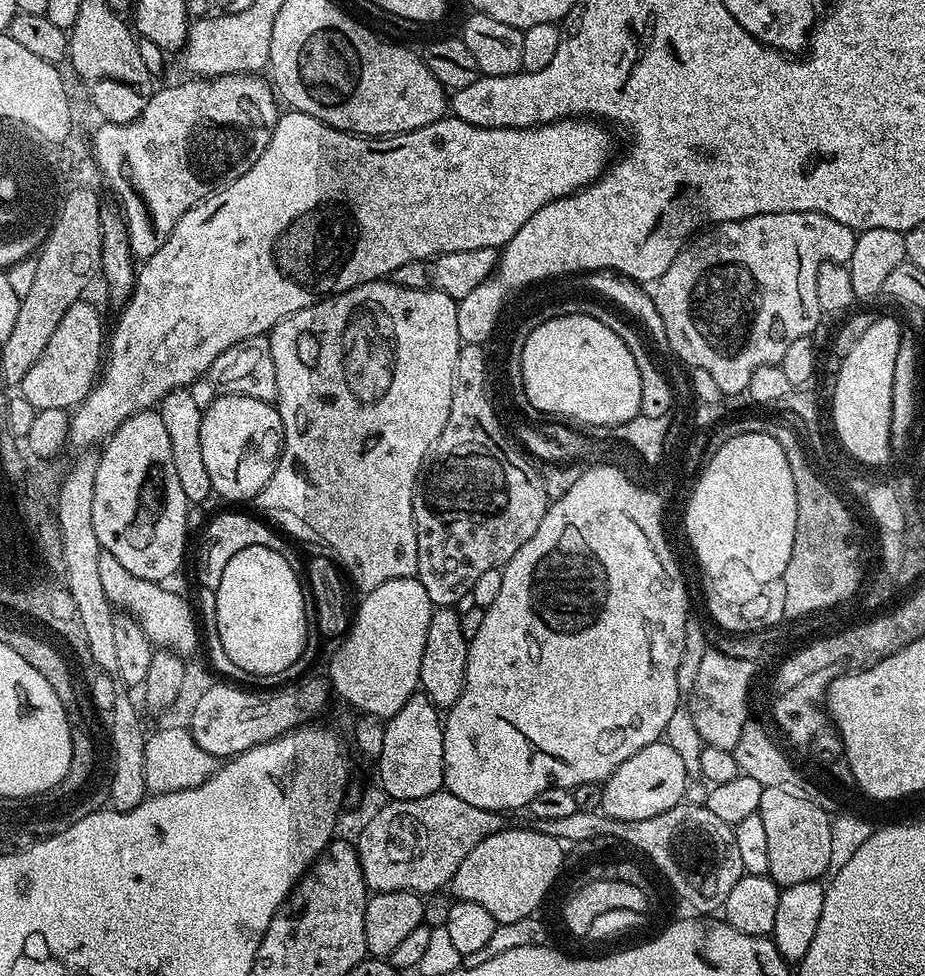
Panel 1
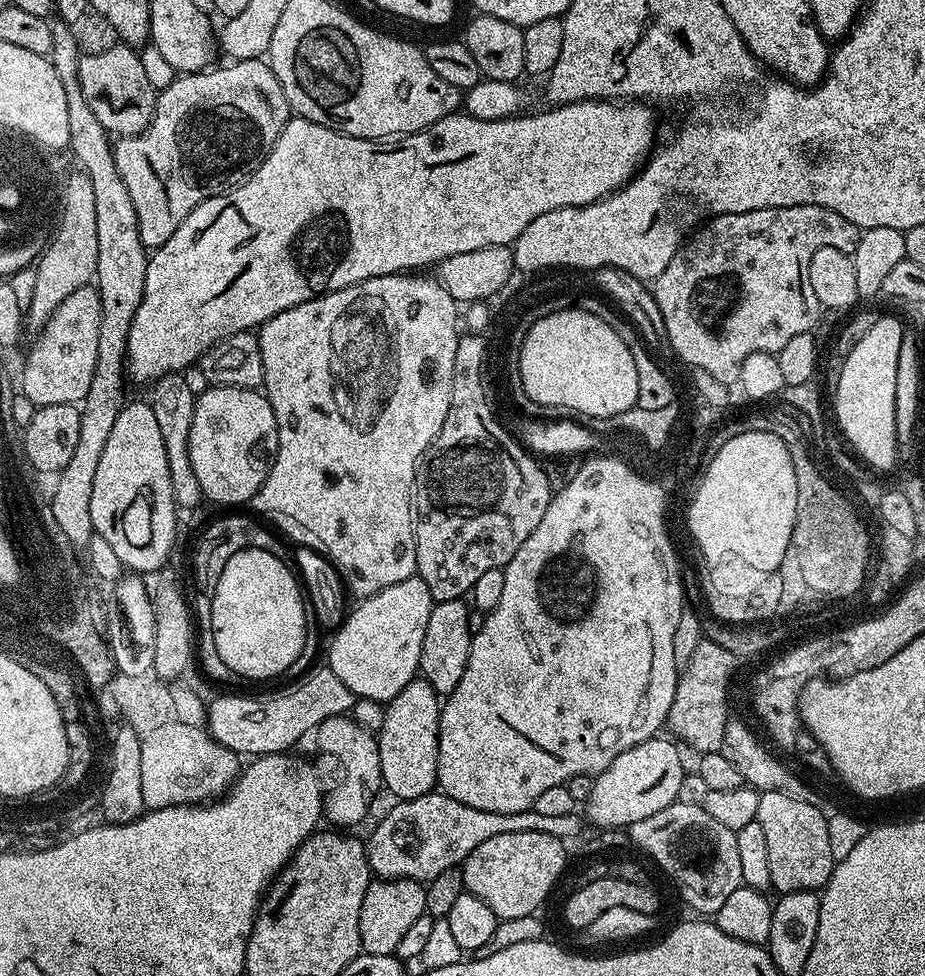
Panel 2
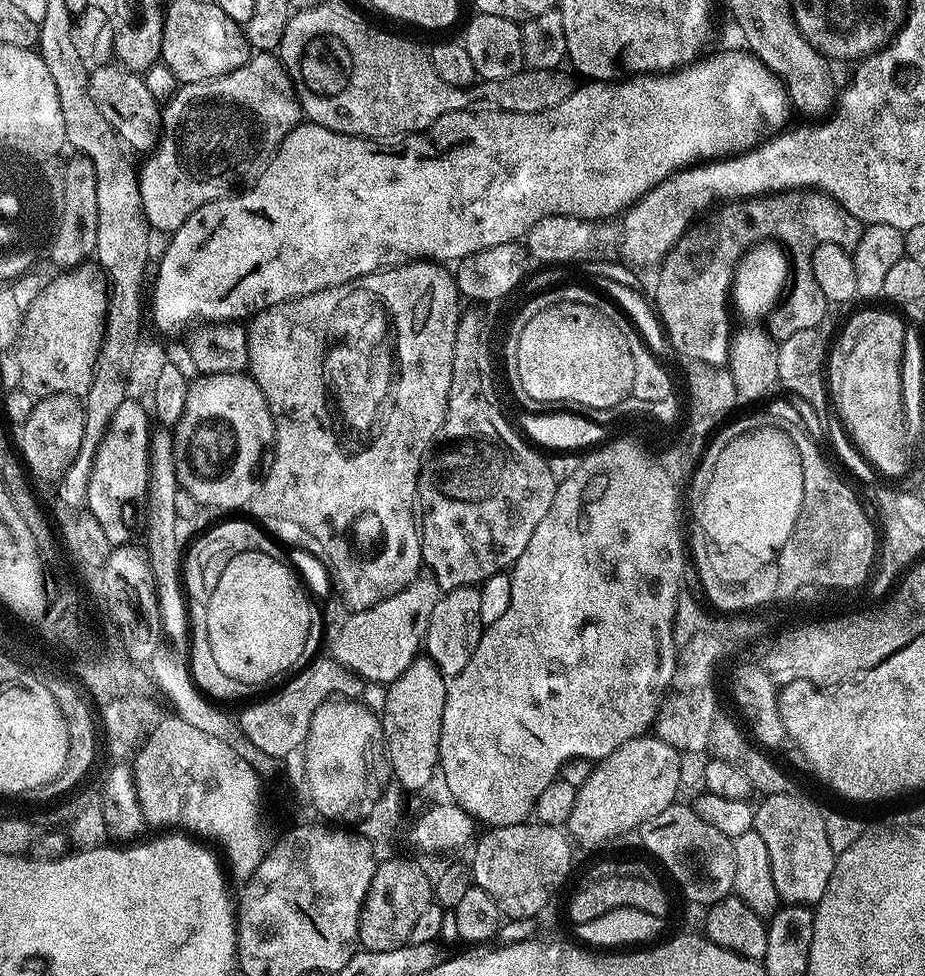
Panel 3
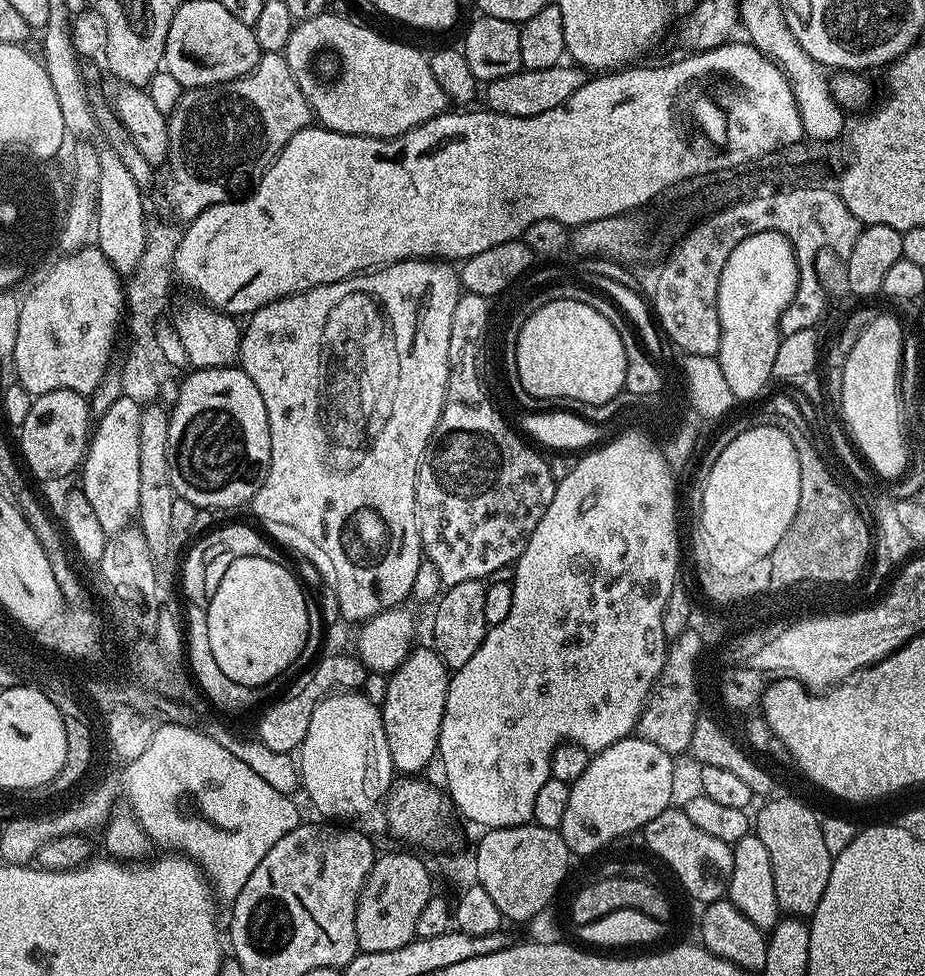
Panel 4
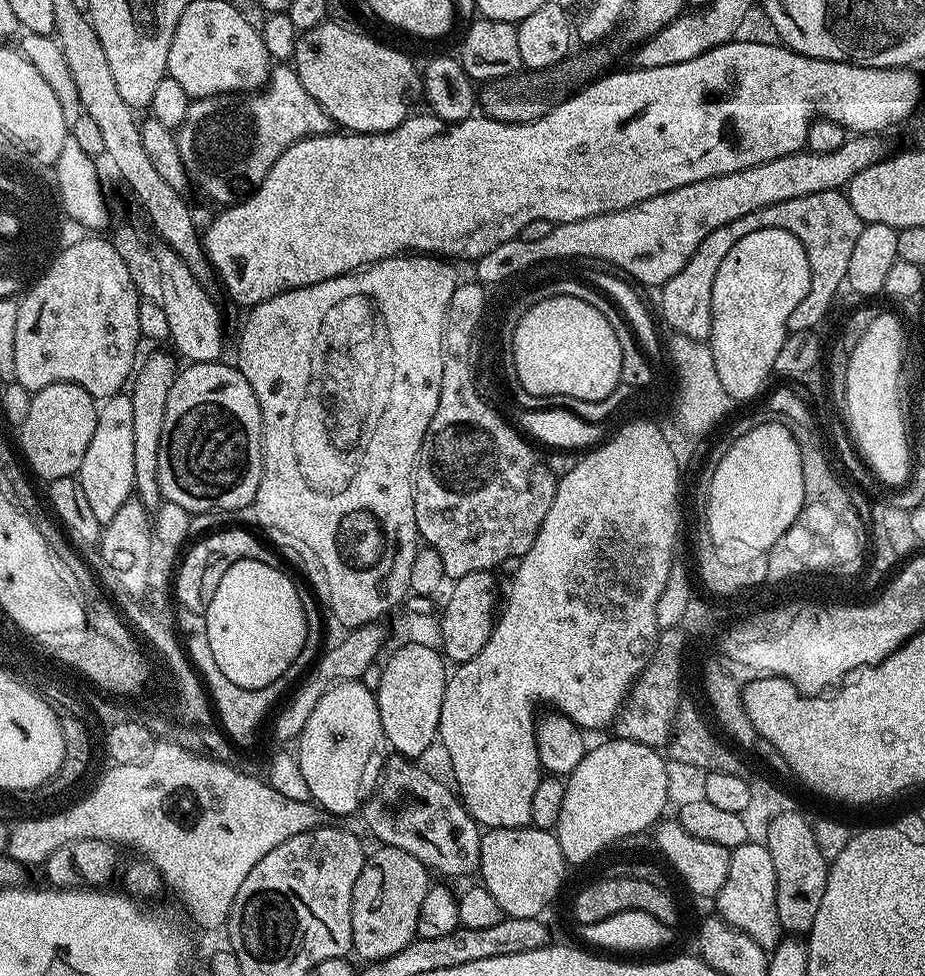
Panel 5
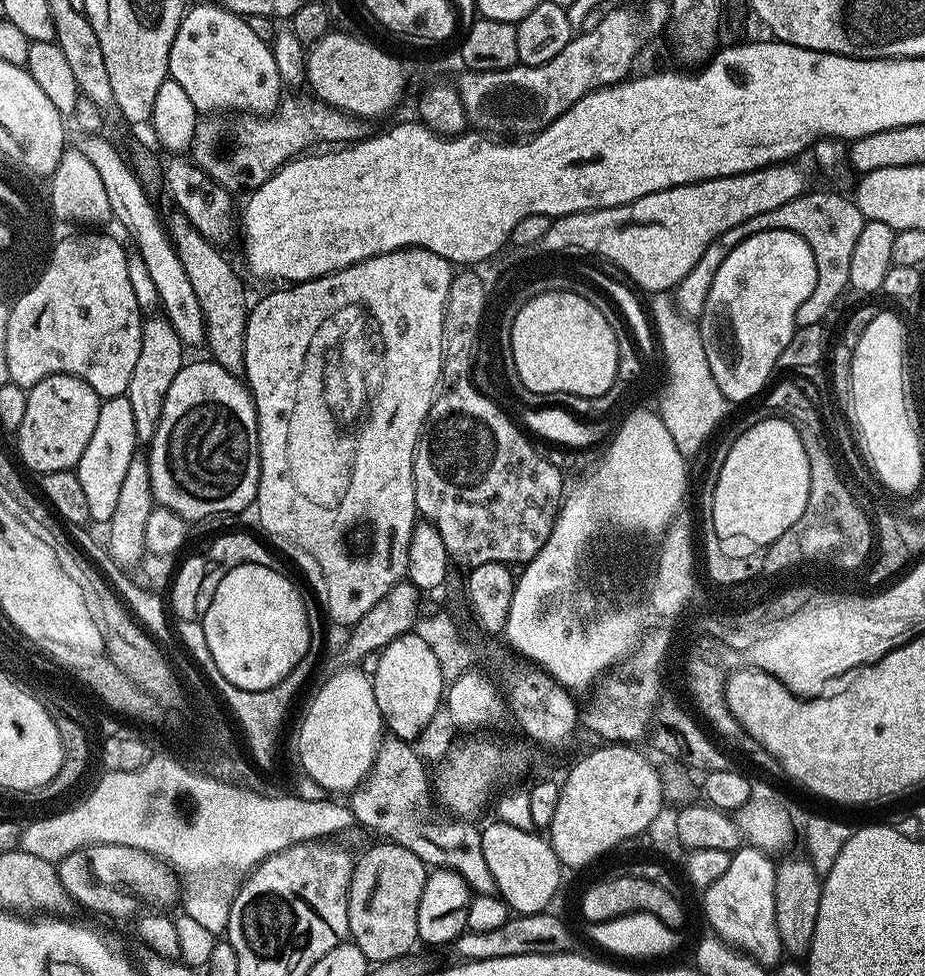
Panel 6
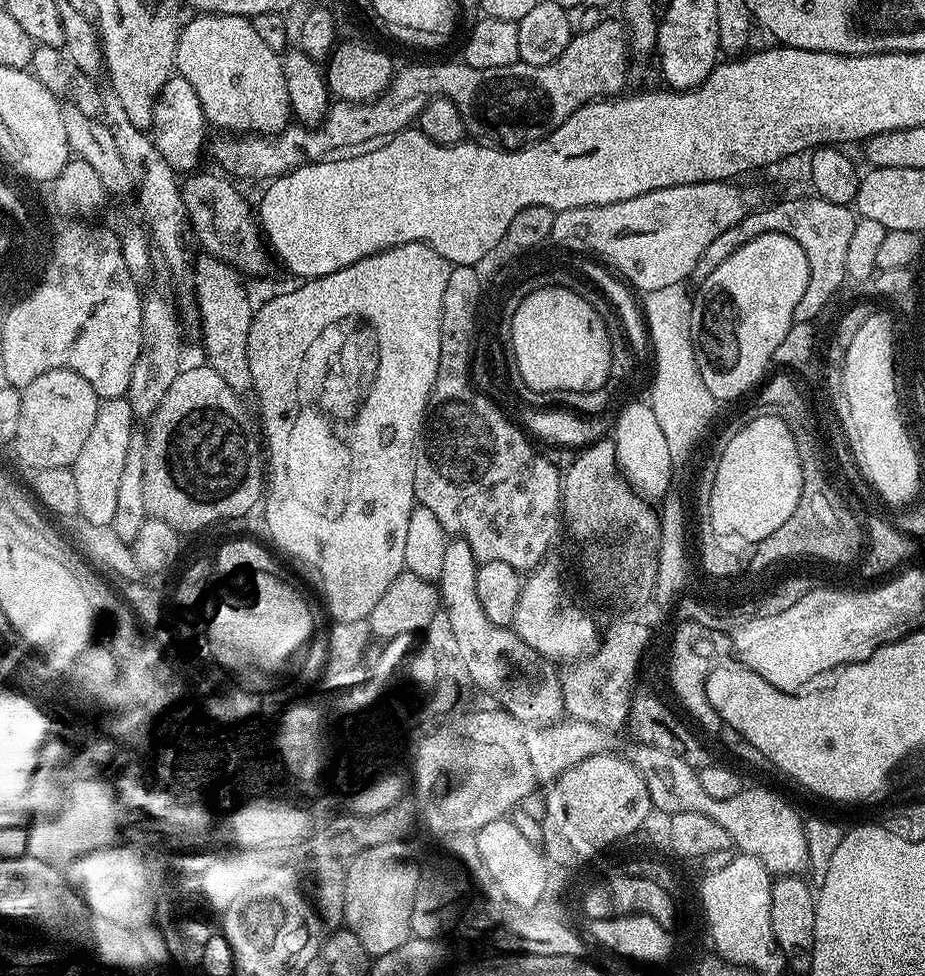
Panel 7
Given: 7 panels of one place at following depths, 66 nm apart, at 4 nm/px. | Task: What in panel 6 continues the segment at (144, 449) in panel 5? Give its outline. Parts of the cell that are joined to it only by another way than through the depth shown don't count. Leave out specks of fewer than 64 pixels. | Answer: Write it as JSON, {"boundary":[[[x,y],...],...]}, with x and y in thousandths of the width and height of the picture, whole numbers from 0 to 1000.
{"boundary":[[[168,323],[155,329],[154,359],[149,359],[149,371],[145,375],[145,383],[141,383],[141,395],[136,403],[143,423],[145,423],[145,445],[151,457],[163,456],[166,445],[171,441],[171,432],[175,428],[175,416],[179,412],[179,400],[192,387],[192,379],[201,372],[201,355],[192,346],[188,334],[176,323]]]}

